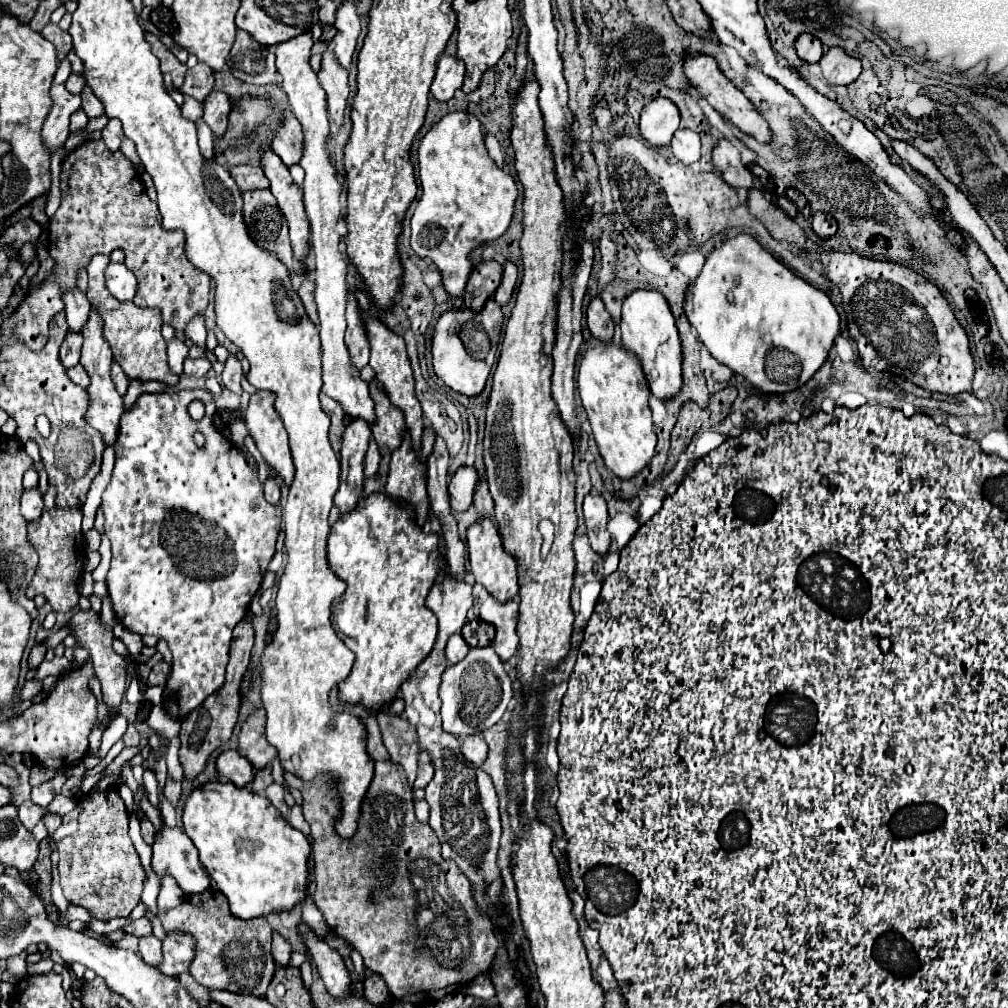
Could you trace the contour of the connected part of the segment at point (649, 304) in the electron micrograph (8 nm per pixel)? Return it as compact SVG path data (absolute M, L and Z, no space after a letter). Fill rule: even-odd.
M634 290L622 300L622 346L634 352L644 368L650 392L668 400L682 388L682 348L680 336L666 298L658 290Z

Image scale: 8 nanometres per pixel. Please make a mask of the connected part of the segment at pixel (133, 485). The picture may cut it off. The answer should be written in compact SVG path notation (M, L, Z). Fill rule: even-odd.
M192 390L192 392L172 392L172 394L142 394L134 408L130 412L122 414L120 420L120 432L118 432L118 440L114 444L116 448L116 466L112 472L112 480L106 488L106 492L102 494L102 506L104 506L104 516L106 516L106 534L112 542L112 564L110 564L110 572L106 578L108 584L108 596L114 604L114 612L118 622L122 622L128 630L144 636L144 634L154 634L158 638L164 638L172 650L174 662L172 662L172 672L168 678L168 692L164 698L166 710L174 716L174 718L182 718L188 712L192 712L196 706L200 706L200 702L204 702L204 698L208 698L212 692L216 692L222 684L224 684L224 672L226 672L226 664L228 664L228 648L230 648L230 638L232 638L232 630L238 624L238 620L242 620L248 612L250 600L252 600L252 592L258 592L262 576L266 574L266 568L274 556L274 546L278 540L278 532L280 532L280 522L282 522L282 508L280 504L272 506L264 500L262 494L262 484L258 480L258 474L254 468L250 468L250 464L246 462L244 454L240 448L236 448L232 442L228 442L222 432L216 428L214 424L214 414L216 414L216 404L214 404L214 396L210 392L204 390ZM192 400L200 400L206 406L206 414L202 420L192 420L188 414L188 402ZM194 432L202 432L206 436L206 446L198 448L192 440Z

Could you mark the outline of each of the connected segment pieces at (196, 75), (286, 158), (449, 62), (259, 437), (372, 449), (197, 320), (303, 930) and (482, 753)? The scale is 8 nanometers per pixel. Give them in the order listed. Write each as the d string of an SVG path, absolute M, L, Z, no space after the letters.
M196 64L194 68L190 68L186 72L186 80L184 80L180 92L202 102L204 96L208 96L208 92L212 92L212 86L214 86L212 68L206 64Z
M290 110L284 112L282 126L270 140L272 140L272 152L278 154L286 166L292 166L302 158L304 134L302 134L300 122L294 118Z
M442 54L438 60L438 70L436 70L434 82L430 86L430 94L436 100L446 102L456 94L456 90L460 90L462 80L464 80L464 62L456 56Z
M266 390L252 394L250 404L244 412L244 422L250 436L254 438L258 452L268 462L268 466L276 470L278 482L282 486L290 486L294 476L294 464L284 424L274 410L274 394Z
M370 440L370 446L366 450L366 462L364 462L366 478L370 478L370 476L374 476L378 472L378 464L380 464L380 450L378 450L376 442Z
M204 314L196 315L184 332L186 332L186 336L188 336L196 346L206 348L207 330L206 326L204 326Z
M302 920L298 922L298 934L300 934L304 946L308 948L310 956L320 972L320 978L326 984L326 990L336 998L348 996L350 994L350 976L348 976L342 956L336 950L332 950L324 942L324 938L318 938L314 934L314 930L310 926L306 926Z
M478 734L468 736L468 738L462 742L460 750L462 750L464 758L466 758L468 762L476 764L476 766L480 766L480 764L484 762L486 754L488 754L488 746L486 746L484 738L482 738L482 736L478 736Z

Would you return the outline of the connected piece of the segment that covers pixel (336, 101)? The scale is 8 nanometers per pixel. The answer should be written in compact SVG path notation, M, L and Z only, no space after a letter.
M326 50L322 54L322 68L318 72L318 80L328 98L328 114L330 118L334 118L334 124L340 126L350 90L348 90L348 72L340 68L336 54L332 50Z

